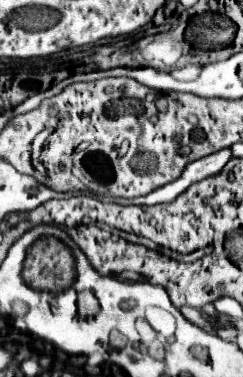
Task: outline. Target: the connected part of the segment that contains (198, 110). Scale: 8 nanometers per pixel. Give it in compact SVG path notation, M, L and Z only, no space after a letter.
M104 78L104 80L94 80L94 82L68 84L60 94L56 94L52 98L46 98L36 110L24 114L24 118L28 118L28 116L42 116L38 120L42 120L44 126L70 128L70 132L72 132L72 136L76 136L76 140L88 142L88 146L84 150L80 150L80 154L78 154L78 172L80 174L76 176L76 190L90 190L94 194L112 196L112 198L136 198L136 196L144 196L148 192L152 192L152 190L156 190L156 188L160 188L160 186L164 186L168 182L174 182L176 178L180 178L180 174L182 174L186 164L216 152L216 148L212 146L212 124L214 124L214 120L210 116L212 114L210 110L214 110L214 108L216 108L216 98L214 100L212 98L200 98L196 94L186 94L186 92L166 92L166 94L162 94L162 92L156 92L156 90L152 90L148 86L142 86L140 82L136 82L132 78Z

